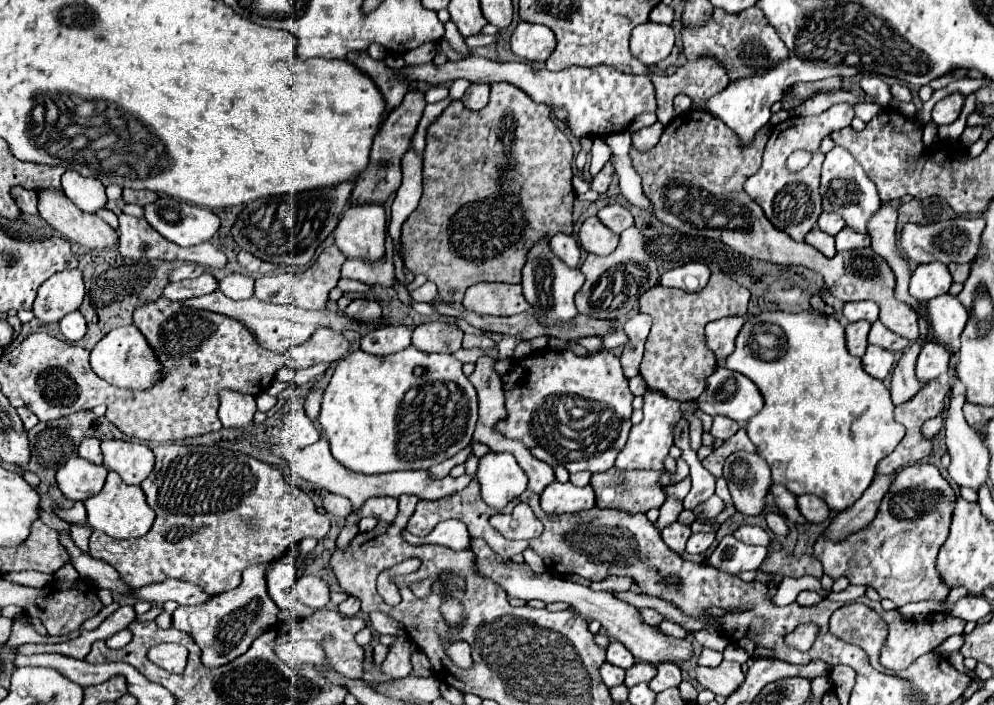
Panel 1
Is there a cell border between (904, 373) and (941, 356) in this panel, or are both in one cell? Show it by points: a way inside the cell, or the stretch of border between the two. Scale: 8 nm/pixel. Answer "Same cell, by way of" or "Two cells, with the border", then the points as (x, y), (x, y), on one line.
Two cells, with the border (923, 384), (923, 381), (920, 381), (916, 377), (915, 366), (918, 355), (922, 350), (923, 344), (925, 343)

